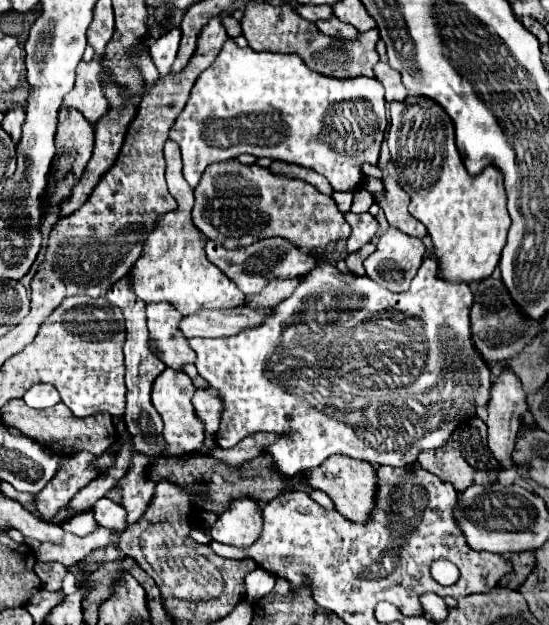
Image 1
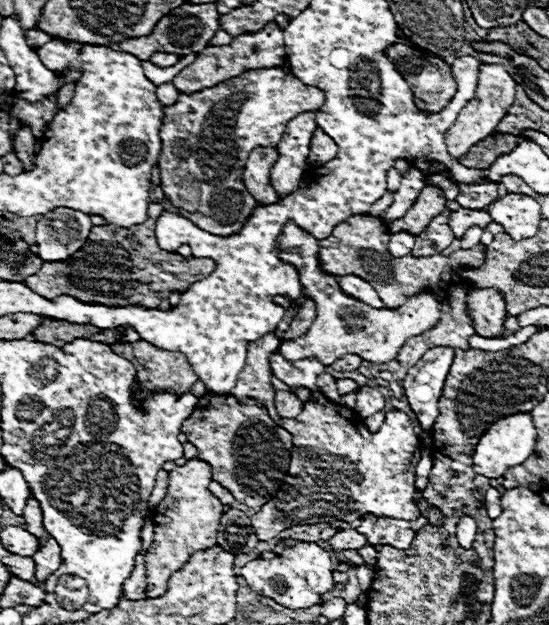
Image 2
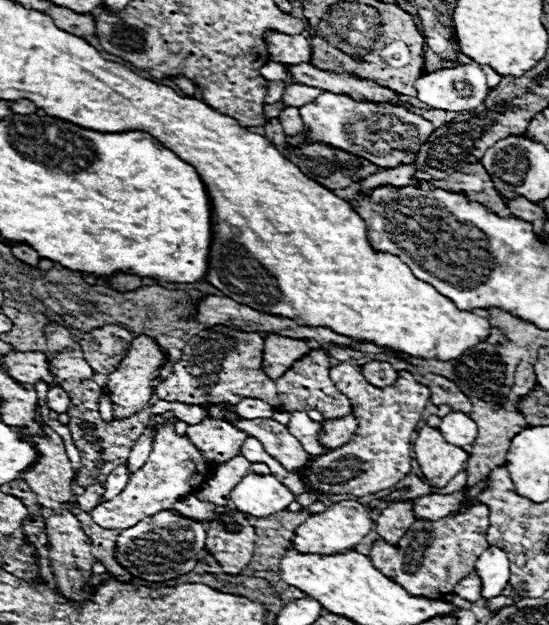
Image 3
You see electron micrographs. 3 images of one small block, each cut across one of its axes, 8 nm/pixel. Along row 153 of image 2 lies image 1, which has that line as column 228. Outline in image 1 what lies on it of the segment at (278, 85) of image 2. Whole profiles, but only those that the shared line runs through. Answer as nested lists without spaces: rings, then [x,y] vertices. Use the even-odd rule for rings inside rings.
[[[238,160],[210,164],[194,188],[194,198],[196,228],[228,250],[246,248],[270,236],[288,238],[304,250],[320,250],[334,240],[346,240],[352,232],[332,196],[324,196],[304,180],[274,174],[258,164],[246,166]]]

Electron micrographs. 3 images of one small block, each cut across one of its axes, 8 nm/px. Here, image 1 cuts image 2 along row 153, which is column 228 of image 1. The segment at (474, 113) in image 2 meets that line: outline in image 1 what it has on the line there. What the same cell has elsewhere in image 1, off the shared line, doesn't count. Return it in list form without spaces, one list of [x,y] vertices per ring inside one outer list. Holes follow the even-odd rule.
[[[256,432],[254,436],[246,436],[244,440],[240,440],[234,448],[220,448],[220,446],[214,446],[210,448],[210,456],[218,458],[220,462],[224,462],[226,466],[232,466],[232,468],[240,468],[244,466],[246,462],[250,462],[252,458],[264,454],[268,446],[272,446],[274,442],[278,440],[278,434],[268,434],[268,432]]]

